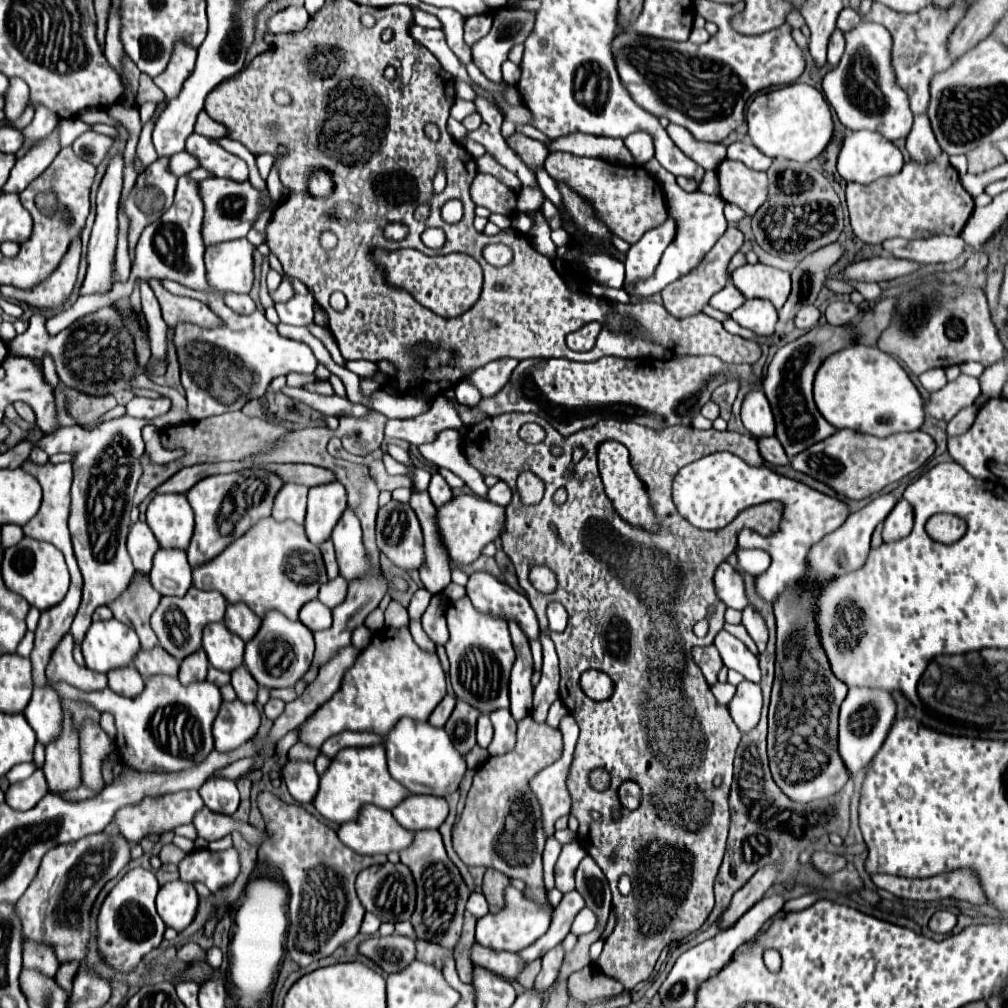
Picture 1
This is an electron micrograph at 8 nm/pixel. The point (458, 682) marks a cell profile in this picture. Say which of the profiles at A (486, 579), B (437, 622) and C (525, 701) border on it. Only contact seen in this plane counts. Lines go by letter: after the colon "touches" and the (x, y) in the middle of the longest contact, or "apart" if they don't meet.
A: touches (483, 611)
B: touches (446, 623)
C: touches (513, 663)

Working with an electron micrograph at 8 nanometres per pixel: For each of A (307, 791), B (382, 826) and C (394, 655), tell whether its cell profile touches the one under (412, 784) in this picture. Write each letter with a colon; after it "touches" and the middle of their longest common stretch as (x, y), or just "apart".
A: apart
B: apart
C: touches (401, 719)

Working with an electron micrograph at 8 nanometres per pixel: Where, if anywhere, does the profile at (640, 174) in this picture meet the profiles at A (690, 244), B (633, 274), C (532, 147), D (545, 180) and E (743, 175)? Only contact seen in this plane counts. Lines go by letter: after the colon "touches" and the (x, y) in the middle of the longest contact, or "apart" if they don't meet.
A: touches (659, 186)
B: touches (650, 230)
C: touches (545, 159)
D: touches (549, 175)
E: apart

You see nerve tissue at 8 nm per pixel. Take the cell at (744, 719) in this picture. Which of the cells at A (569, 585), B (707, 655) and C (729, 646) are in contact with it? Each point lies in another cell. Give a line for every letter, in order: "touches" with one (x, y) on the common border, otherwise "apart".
A: touches (732, 719)
B: apart
C: touches (751, 681)

